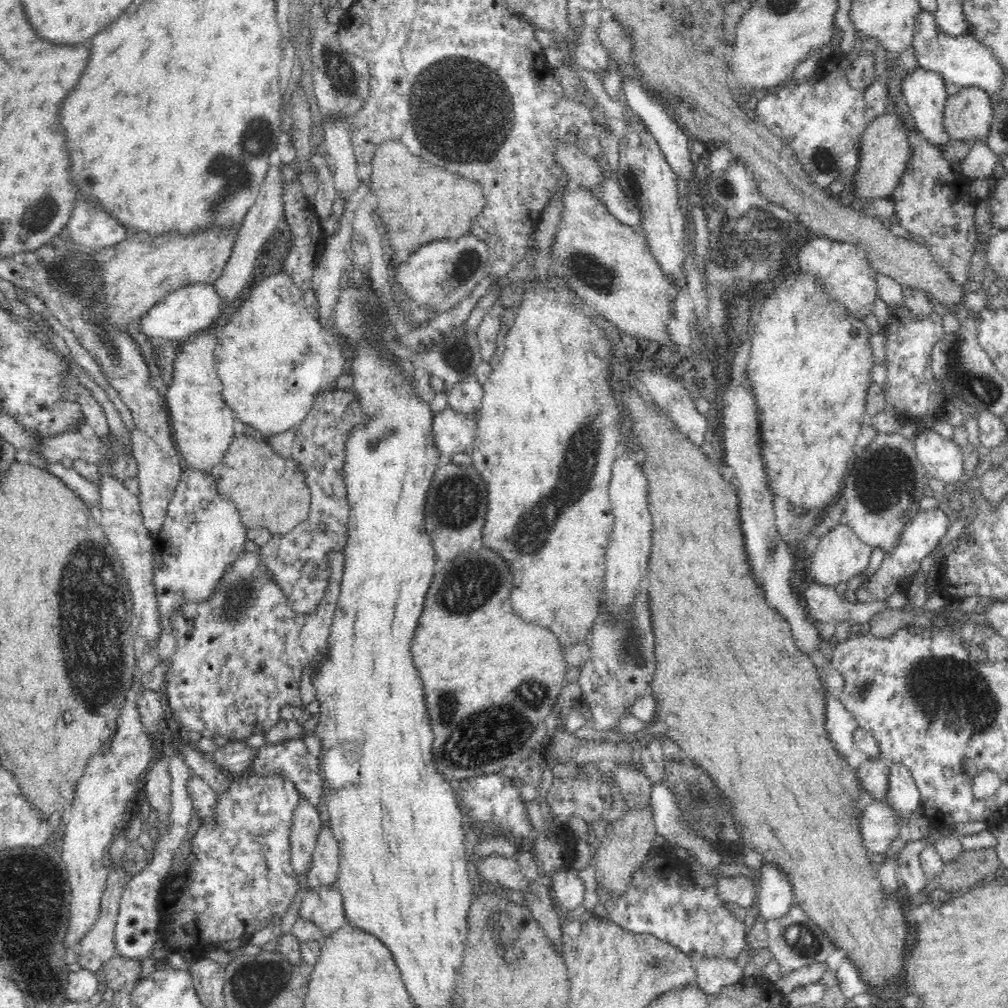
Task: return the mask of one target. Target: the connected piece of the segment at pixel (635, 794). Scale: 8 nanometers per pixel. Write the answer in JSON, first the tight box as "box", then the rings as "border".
{"box":[610,763,654,810],"border":[[[628,763],[628,765],[612,766],[610,772],[614,775],[622,792],[623,799],[628,805],[628,810],[644,808],[651,804],[650,789],[654,782],[641,772],[641,768]]]}

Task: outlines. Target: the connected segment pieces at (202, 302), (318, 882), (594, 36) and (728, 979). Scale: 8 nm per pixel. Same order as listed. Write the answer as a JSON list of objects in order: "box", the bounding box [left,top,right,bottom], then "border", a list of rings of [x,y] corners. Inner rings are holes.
[{"box":[137,284,229,341],"border":[[[189,284],[167,294],[160,299],[137,323],[141,333],[153,338],[164,338],[168,341],[186,340],[194,336],[198,331],[209,328],[212,323],[222,316],[229,314],[224,312],[221,297],[211,284]]]},{"box":[307,824,340,891],"border":[[[329,824],[320,828],[316,839],[310,870],[307,872],[308,891],[320,886],[336,885],[339,874],[340,851]]]},{"box":[574,6,610,78],"border":[[[593,6],[583,14],[583,23],[577,36],[574,54],[576,61],[582,68],[588,71],[604,72],[604,74],[596,74],[598,78],[604,78],[610,70],[608,64],[610,62],[607,50],[603,47],[598,36],[599,26],[605,14],[599,7]]]},{"box":[695,956,744,994],"border":[[[708,956],[695,966],[695,982],[706,994],[718,994],[722,988],[743,980],[744,958]]]}]

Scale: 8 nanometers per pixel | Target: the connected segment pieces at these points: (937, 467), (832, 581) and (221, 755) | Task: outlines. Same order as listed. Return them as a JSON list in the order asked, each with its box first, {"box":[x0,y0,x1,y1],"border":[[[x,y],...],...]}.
[{"box":[913,429,964,483],"border":[[[932,429],[918,432],[913,440],[919,463],[931,478],[955,483],[964,470],[962,449]]]},{"box":[808,521,873,588],"border":[[[842,521],[818,541],[816,550],[813,552],[812,566],[808,572],[815,583],[835,588],[840,583],[848,582],[854,576],[865,574],[871,559],[872,549],[873,547],[866,544],[851,526]]]},{"box":[213,740,258,777],"border":[[[230,740],[215,751],[213,758],[217,766],[227,775],[243,777],[250,770],[258,751],[258,748],[249,746],[244,740]]]}]

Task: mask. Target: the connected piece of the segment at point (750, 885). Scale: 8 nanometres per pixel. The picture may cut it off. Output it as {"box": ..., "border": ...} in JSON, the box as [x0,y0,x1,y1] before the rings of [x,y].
{"box":[716,875,756,909],"border":[[[746,875],[720,876],[716,885],[717,895],[726,903],[734,902],[747,909],[752,906],[752,900],[756,898],[756,885],[756,878],[749,879]]]}

